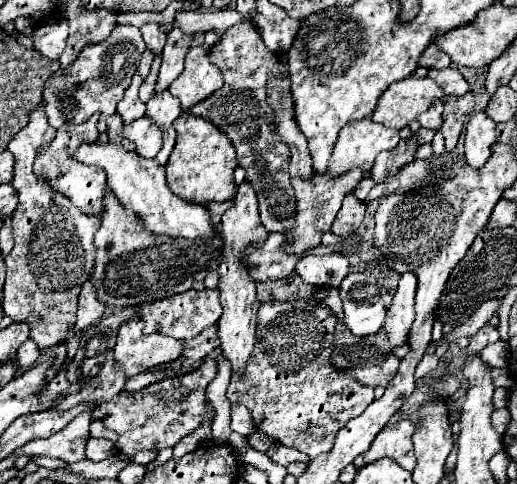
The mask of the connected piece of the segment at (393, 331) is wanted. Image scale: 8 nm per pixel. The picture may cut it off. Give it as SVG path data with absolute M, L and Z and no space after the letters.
M413 271L403 273L399 279L397 293L393 297L393 305L387 311L387 319L383 329L389 335L389 345L399 347L407 339L407 331L415 319L415 291L417 291L417 275Z

